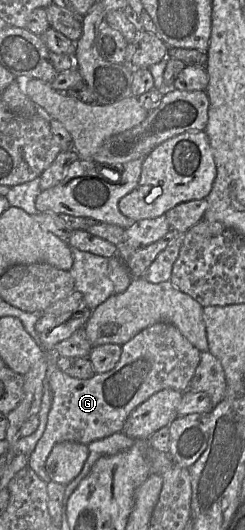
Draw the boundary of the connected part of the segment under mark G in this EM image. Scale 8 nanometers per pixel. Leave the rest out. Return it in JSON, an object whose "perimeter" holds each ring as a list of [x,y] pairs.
{"perimeter":[[[158,322],[143,329],[121,347],[121,356],[116,366],[108,372],[95,373],[89,379],[71,377],[58,367],[48,376],[47,370],[47,384],[52,392],[52,404],[44,433],[28,461],[28,466],[46,483],[51,480],[46,471],[46,459],[57,443],[72,441],[89,445],[93,441],[121,432],[131,412],[153,394],[163,389],[186,392],[200,362],[200,351],[174,325],[166,322]]]}

